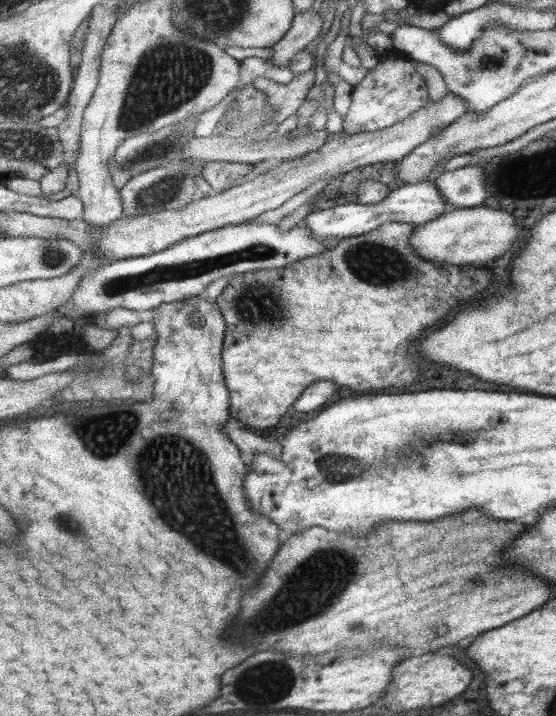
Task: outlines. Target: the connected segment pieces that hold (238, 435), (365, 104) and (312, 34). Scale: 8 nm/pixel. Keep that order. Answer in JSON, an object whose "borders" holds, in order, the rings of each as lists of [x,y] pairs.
{"borders":[[[[229,419],[222,431],[232,439],[232,443],[242,450],[242,460],[248,462],[256,454],[268,454],[269,456],[280,456],[282,454],[282,443],[277,440],[266,439],[254,433],[247,432],[236,419]]],[[[392,49],[380,57],[378,63],[368,71],[366,77],[353,87],[351,105],[343,120],[343,131],[348,134],[374,132],[394,126],[414,115],[428,102],[426,82],[414,66],[413,59],[402,51]]],[[[313,8],[308,12],[300,12],[293,20],[290,30],[274,44],[272,56],[268,57],[266,62],[274,66],[288,67],[298,52],[305,49],[310,42],[320,39],[322,25],[322,15],[314,14]]]]}

